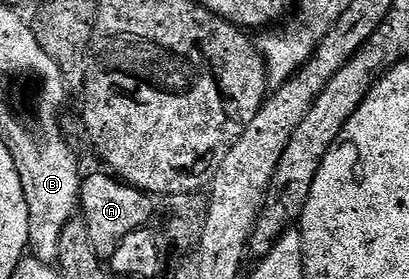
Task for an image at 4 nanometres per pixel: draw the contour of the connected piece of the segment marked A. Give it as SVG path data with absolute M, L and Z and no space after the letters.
M109 173L85 175L80 185L79 207L87 224L87 234L94 252L101 260L112 257L122 238L145 227L152 216L153 200L139 188L116 179Z

